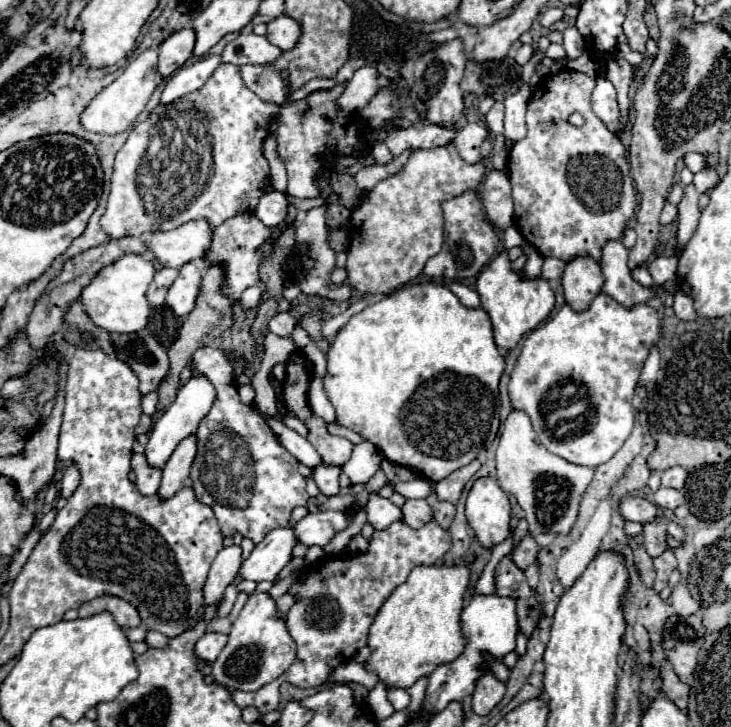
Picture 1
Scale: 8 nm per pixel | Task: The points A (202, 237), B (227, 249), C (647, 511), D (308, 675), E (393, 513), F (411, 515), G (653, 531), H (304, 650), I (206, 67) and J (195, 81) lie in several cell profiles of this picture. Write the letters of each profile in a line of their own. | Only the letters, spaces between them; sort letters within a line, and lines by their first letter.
A
B
C
D H
E
F
G
I J

